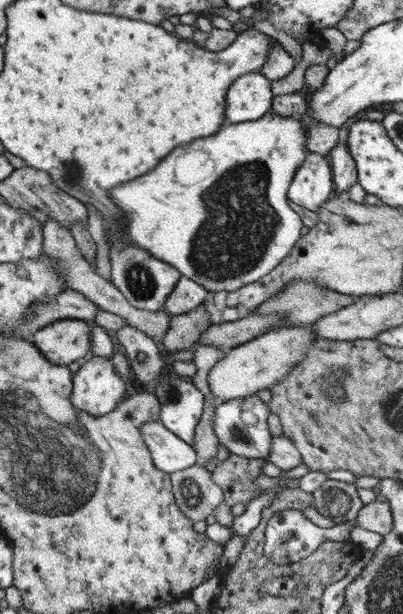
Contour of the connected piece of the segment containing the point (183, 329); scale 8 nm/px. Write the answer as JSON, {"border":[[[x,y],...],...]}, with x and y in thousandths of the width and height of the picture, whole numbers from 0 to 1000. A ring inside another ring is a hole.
{"border":[[[504,497],[462,510],[427,513],[414,541],[395,554],[404,555],[395,560],[397,572],[424,586],[419,577],[474,567],[524,529],[514,503]]]}

